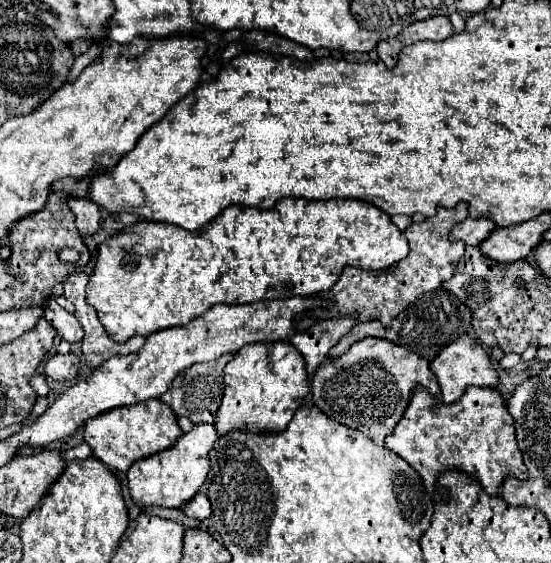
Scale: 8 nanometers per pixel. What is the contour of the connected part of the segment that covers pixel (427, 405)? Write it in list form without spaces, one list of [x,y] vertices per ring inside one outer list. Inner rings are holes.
[[[418,386],[410,398],[404,418],[398,422],[398,428],[386,438],[386,448],[390,448],[396,456],[402,456],[402,460],[406,460],[420,474],[430,494],[434,492],[446,494],[446,490],[438,484],[438,478],[446,470],[460,470],[472,476],[476,482],[482,484],[482,488],[490,496],[500,496],[498,488],[502,486],[502,480],[506,480],[506,476],[514,476],[518,480],[526,480],[528,476],[514,436],[514,418],[508,414],[502,396],[494,388],[468,388],[466,394],[456,404],[444,406],[442,402],[434,400],[426,392],[426,388]]]

